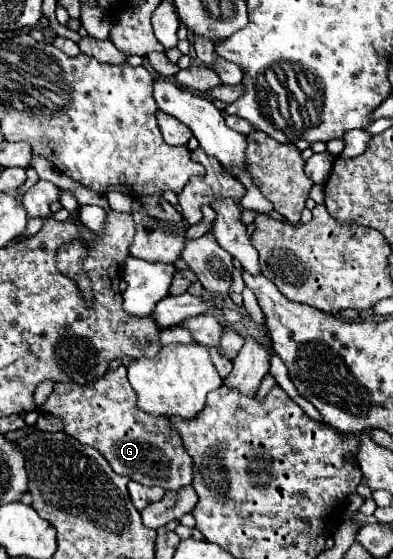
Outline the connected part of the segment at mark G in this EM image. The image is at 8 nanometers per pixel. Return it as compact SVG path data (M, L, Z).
M121 365L117 369L109 369L101 379L89 381L85 385L75 383L55 383L53 393L47 397L47 401L39 407L43 413L51 413L63 421L63 431L77 439L83 445L95 447L111 465L111 469L117 475L127 475L129 479L147 485L147 487L161 487L161 489L181 489L185 485L191 485L193 469L191 469L191 457L185 451L179 433L171 427L169 419L165 417L149 417L147 413L141 413L135 407L133 401L133 389L127 381L127 369Z

